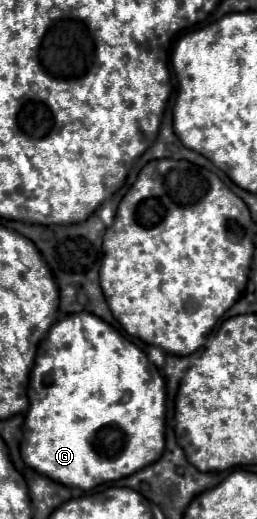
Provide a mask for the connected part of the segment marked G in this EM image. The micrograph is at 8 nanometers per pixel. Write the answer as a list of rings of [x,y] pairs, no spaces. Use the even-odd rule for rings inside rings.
[[[82,311],[82,313],[72,313],[54,323],[48,331],[48,337],[40,343],[40,351],[36,357],[36,365],[30,375],[30,385],[28,385],[28,397],[30,397],[30,409],[25,415],[25,430],[23,441],[21,442],[21,454],[24,463],[32,467],[34,471],[50,477],[52,481],[58,481],[62,485],[76,485],[80,489],[92,489],[98,483],[104,481],[114,481],[120,477],[128,477],[146,465],[154,463],[162,451],[164,451],[164,411],[166,411],[166,389],[164,389],[164,379],[158,373],[158,369],[148,361],[146,353],[138,349],[132,341],[128,341],[120,331],[116,331],[112,325],[102,321],[100,317]]]

